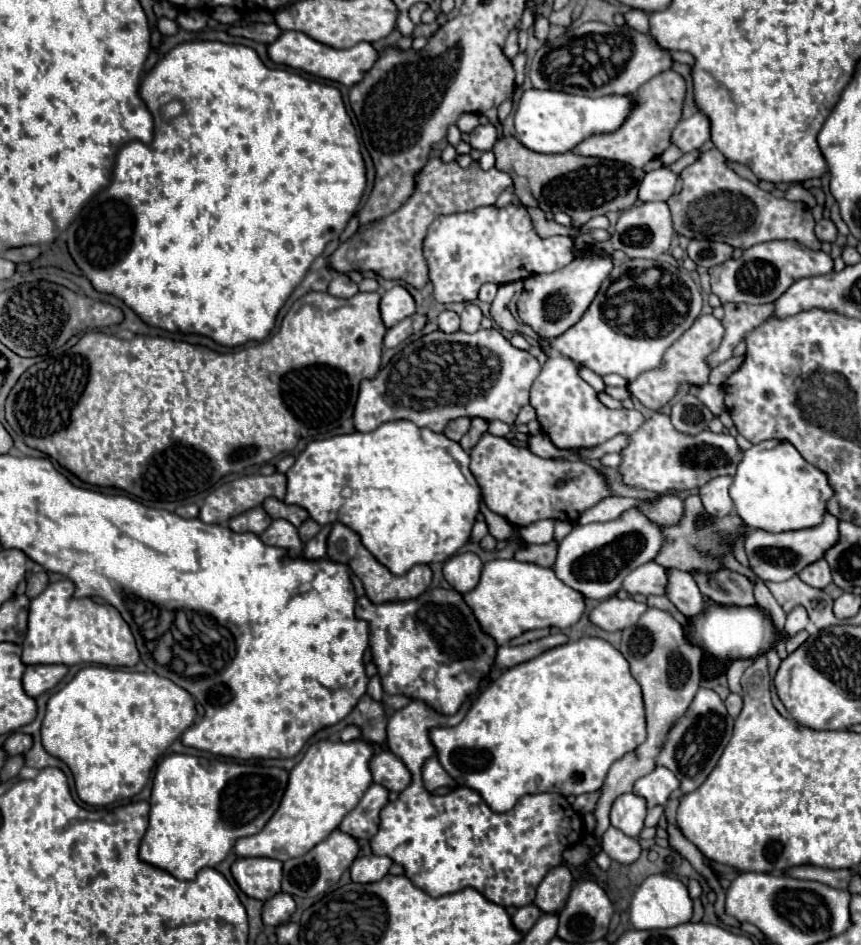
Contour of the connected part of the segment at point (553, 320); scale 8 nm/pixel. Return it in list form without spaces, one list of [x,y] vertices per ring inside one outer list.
[[[579,255],[569,263],[567,267],[551,273],[551,275],[531,275],[527,277],[525,289],[517,301],[519,317],[525,325],[529,325],[533,331],[537,331],[541,337],[553,339],[565,333],[569,327],[573,327],[589,303],[593,301],[595,293],[599,291],[599,283],[609,275],[611,271],[611,257],[601,255]]]

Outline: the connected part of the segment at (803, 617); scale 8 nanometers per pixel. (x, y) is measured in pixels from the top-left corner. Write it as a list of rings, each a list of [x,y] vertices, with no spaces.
[[[795,607],[791,613],[787,613],[787,623],[785,623],[785,631],[789,637],[793,637],[795,633],[803,631],[807,627],[809,619],[807,619],[807,611],[803,611],[803,607]]]

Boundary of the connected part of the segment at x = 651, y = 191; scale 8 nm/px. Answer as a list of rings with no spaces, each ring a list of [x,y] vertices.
[[[661,167],[645,173],[639,183],[639,201],[667,201],[675,193],[677,175]]]

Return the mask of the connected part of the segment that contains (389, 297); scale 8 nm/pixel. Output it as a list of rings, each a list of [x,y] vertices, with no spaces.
[[[395,285],[391,291],[385,291],[381,295],[381,319],[387,329],[413,313],[415,313],[415,301],[405,287]]]

